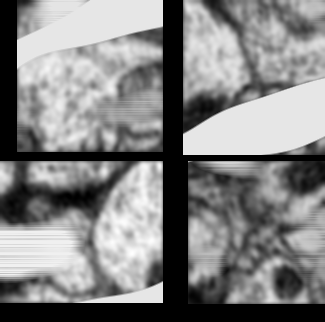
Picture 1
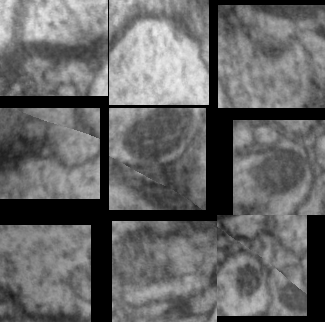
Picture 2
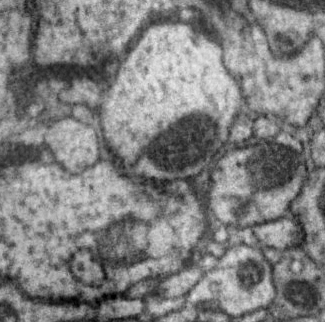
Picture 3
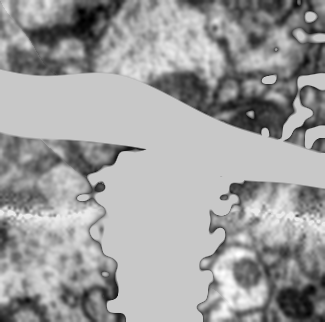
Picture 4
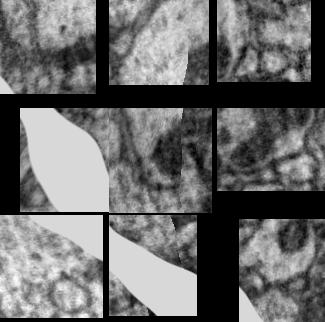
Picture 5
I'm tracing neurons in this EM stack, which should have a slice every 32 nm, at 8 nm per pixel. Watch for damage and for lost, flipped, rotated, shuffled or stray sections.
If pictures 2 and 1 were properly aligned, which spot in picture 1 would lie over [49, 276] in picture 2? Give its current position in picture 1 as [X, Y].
[74, 110]

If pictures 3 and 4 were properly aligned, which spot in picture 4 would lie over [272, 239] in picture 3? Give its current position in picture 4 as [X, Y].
[268, 239]

